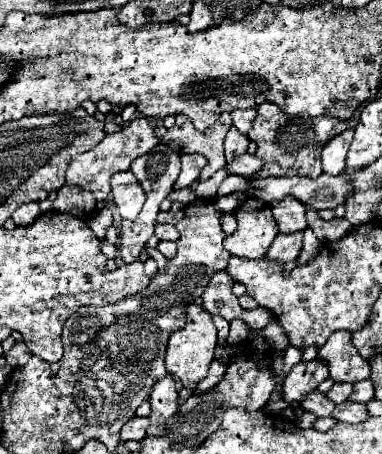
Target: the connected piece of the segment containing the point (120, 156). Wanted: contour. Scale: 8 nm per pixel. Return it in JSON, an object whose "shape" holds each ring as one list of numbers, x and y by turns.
{"shape":[[139,117,139,119,131,121,127,127,123,127,119,133,107,135,95,149,75,157,75,161,71,161,71,165,67,169,67,183,79,185,79,187,91,191,97,201,105,201,111,193,111,183,109,183,111,175,119,173,119,171,127,171,133,159,149,153,157,143,159,143,159,139,155,137,153,127,147,123,147,119]]}

